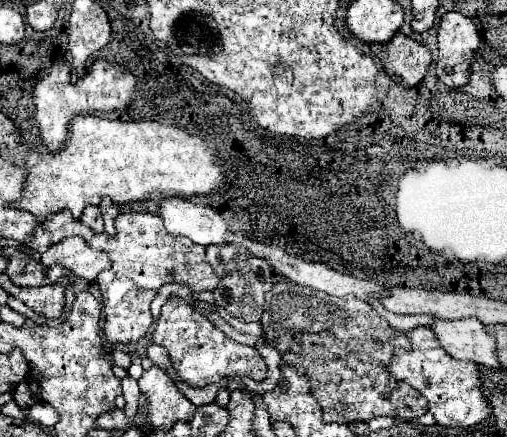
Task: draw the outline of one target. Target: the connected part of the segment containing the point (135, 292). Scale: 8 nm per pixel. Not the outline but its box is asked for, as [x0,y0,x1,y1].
[43,210,219,346]

